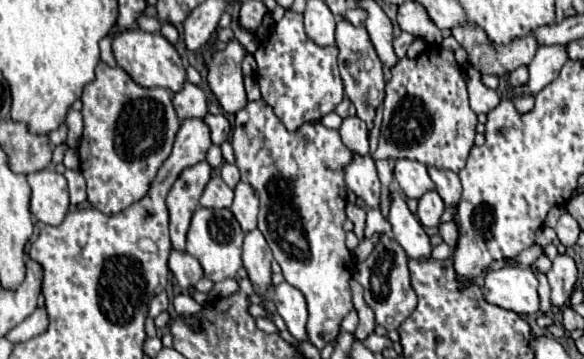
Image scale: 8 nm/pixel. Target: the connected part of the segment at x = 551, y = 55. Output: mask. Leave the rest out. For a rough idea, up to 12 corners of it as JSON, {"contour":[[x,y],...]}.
{"contour":[[544,45],[528,65],[526,83],[510,87],[508,97],[536,97],[562,65],[562,45]]}

